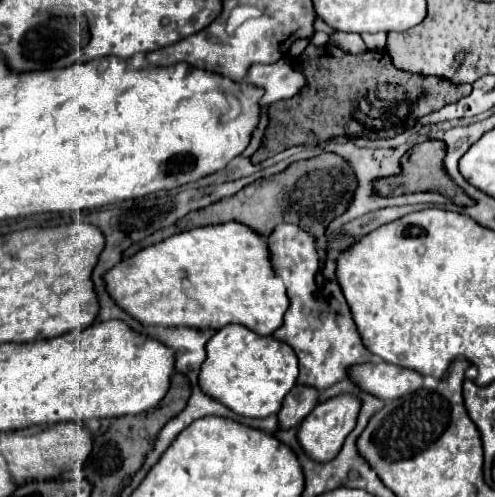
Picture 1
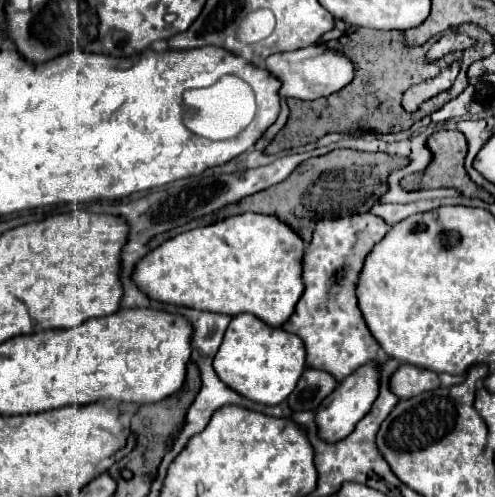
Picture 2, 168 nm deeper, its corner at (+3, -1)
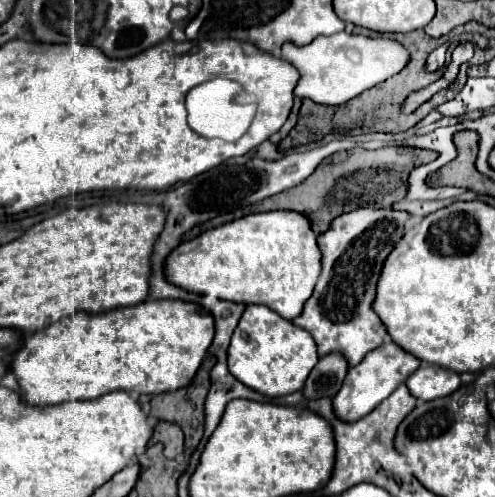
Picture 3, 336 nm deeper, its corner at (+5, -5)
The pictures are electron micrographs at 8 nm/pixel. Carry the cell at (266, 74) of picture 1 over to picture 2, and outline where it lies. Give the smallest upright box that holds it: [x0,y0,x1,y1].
[266,29,358,99]

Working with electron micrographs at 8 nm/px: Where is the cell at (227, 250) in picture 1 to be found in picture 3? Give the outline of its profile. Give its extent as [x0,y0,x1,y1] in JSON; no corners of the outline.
[166,211,320,321]

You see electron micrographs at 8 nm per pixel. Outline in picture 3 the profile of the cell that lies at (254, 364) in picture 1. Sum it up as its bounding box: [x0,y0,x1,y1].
[228,305,316,397]

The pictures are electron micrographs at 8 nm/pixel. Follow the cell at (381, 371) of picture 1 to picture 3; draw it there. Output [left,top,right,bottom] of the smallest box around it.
[406,365,460,401]

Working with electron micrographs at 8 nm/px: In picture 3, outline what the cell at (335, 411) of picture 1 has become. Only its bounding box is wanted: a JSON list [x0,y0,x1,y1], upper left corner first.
[332,341,420,423]

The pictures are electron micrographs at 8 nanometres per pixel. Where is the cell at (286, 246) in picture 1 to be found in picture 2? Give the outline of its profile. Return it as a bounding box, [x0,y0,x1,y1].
[282,213,390,381]

